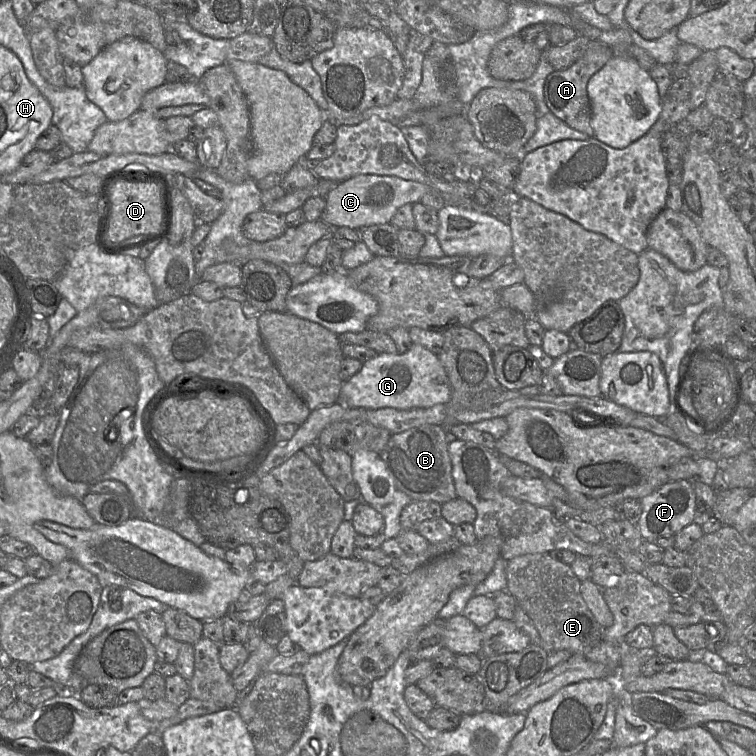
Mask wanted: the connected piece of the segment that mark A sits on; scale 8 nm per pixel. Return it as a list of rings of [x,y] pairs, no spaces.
[[[590,40],[584,54],[572,65],[565,69],[554,70],[544,83],[544,98],[550,110],[557,118],[569,127],[594,136],[591,125],[591,105],[587,93],[587,84],[592,75],[598,72],[611,58],[613,52],[606,44]]]

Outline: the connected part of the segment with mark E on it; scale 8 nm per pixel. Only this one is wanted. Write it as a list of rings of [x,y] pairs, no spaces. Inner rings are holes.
[[[549,553],[525,554],[510,559],[506,567],[507,592],[517,601],[532,620],[541,637],[541,647],[547,652],[567,650],[571,654],[587,654],[593,647],[603,641],[604,628],[596,621],[585,603],[581,591],[581,581],[572,571],[570,565],[552,558]]]

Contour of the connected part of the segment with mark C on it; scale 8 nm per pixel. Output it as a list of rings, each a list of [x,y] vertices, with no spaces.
[[[358,175],[338,183],[327,194],[321,220],[333,228],[344,226],[355,230],[376,224],[387,224],[401,206],[419,202],[430,190],[432,189],[425,184],[396,176]]]

